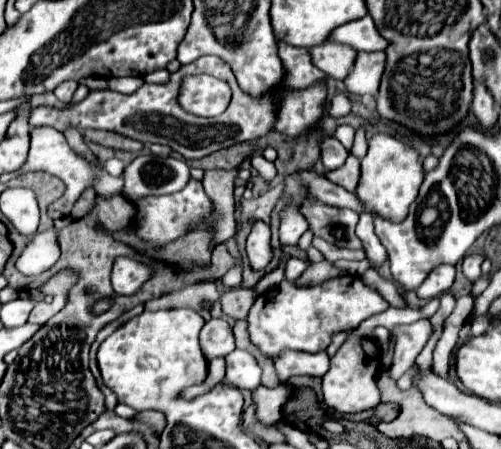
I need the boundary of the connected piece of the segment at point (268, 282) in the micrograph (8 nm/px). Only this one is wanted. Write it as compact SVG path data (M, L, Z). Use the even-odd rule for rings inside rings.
M281 264L277 270L265 274L265 278L263 278L255 288L257 288L261 294L265 294L265 292L269 292L271 288L275 288L281 280L283 280L283 264Z

